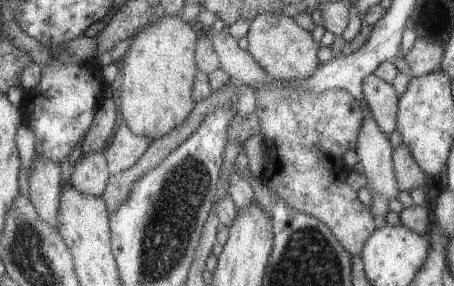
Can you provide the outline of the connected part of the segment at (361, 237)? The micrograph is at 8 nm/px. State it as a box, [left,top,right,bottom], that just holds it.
[198,26,379,256]

